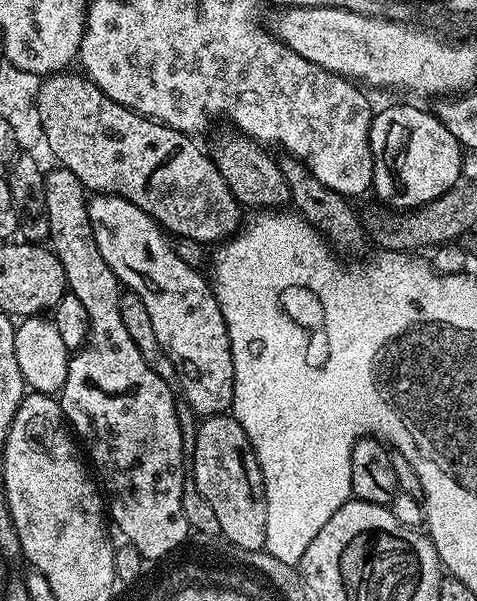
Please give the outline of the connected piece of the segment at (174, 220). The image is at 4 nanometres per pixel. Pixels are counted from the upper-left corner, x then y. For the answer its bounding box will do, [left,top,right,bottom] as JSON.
[38,73,242,245]

